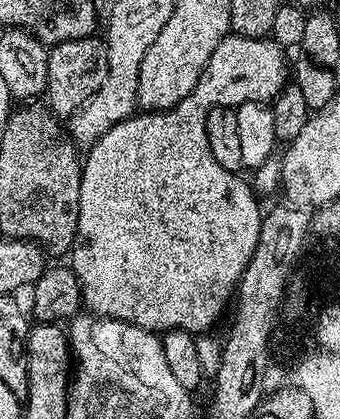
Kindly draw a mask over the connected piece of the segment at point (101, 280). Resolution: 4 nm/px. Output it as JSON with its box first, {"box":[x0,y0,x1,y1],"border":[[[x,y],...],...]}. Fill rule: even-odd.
{"box":[69,35,285,335],"border":[[[228,35],[221,43],[217,43],[217,51],[209,55],[209,64],[201,71],[199,82],[194,91],[185,95],[181,103],[177,103],[172,109],[162,111],[139,111],[127,117],[121,123],[117,123],[109,131],[105,131],[95,144],[86,150],[85,160],[82,162],[83,178],[81,178],[81,199],[79,200],[79,218],[77,219],[77,235],[75,244],[71,246],[69,254],[70,268],[75,270],[79,286],[83,292],[83,305],[94,316],[112,317],[118,321],[131,321],[143,329],[150,329],[160,335],[169,329],[184,329],[186,333],[196,335],[206,334],[219,321],[227,300],[232,300],[238,283],[243,277],[245,267],[253,255],[253,247],[257,247],[257,235],[261,235],[261,223],[264,210],[259,209],[260,198],[254,188],[242,176],[233,171],[225,171],[217,159],[209,151],[209,135],[205,135],[205,119],[213,107],[229,106],[238,108],[247,102],[261,102],[268,104],[274,100],[275,94],[283,88],[283,57],[285,51],[274,41],[267,37],[240,37]],[[230,85],[255,85],[255,93],[231,93]]]}

